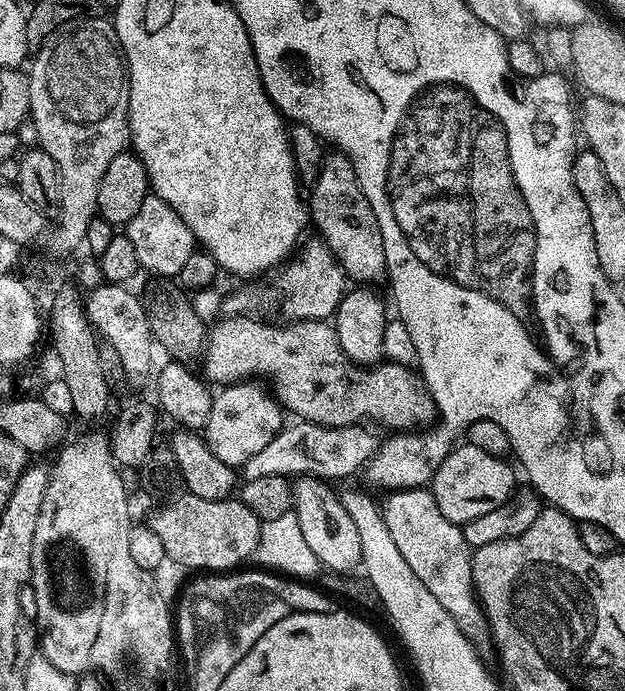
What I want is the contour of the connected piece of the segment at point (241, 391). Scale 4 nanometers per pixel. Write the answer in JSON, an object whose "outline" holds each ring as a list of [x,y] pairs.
{"outline":[[[241,382],[221,387],[212,397],[208,425],[202,429],[210,450],[234,469],[243,466],[258,450],[265,449],[286,424],[286,412],[279,399],[260,384],[263,383]]]}

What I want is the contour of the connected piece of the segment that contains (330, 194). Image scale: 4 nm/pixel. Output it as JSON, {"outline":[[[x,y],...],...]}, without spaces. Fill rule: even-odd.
{"outline":[[[336,150],[325,155],[324,165],[320,167],[318,178],[310,186],[306,207],[311,223],[316,223],[319,237],[336,256],[336,261],[343,268],[345,277],[352,282],[376,282],[386,272],[386,246],[382,246],[382,230],[366,194],[358,186],[354,166],[343,152]]]}

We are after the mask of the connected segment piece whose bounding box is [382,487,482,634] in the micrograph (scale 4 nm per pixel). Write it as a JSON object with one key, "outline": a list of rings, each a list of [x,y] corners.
{"outline":[[[427,487],[392,490],[385,496],[388,497],[382,500],[382,511],[386,530],[390,530],[390,538],[394,538],[394,543],[398,545],[402,558],[406,558],[410,570],[414,570],[414,574],[418,574],[422,586],[426,586],[426,590],[430,590],[430,594],[434,594],[434,598],[438,598],[442,610],[446,610],[446,614],[450,614],[454,618],[454,622],[460,627],[461,632],[472,634],[476,627],[481,627],[482,613],[472,590],[472,552],[464,538],[463,527],[450,522],[450,518],[446,518],[446,514],[442,514],[442,510],[438,510],[438,502],[434,502],[432,493]]]}

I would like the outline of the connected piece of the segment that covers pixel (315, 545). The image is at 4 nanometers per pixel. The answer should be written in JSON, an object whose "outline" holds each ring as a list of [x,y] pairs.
{"outline":[[[300,478],[294,484],[294,511],[306,543],[329,573],[348,574],[361,567],[358,529],[337,495],[331,496],[316,478]]]}

